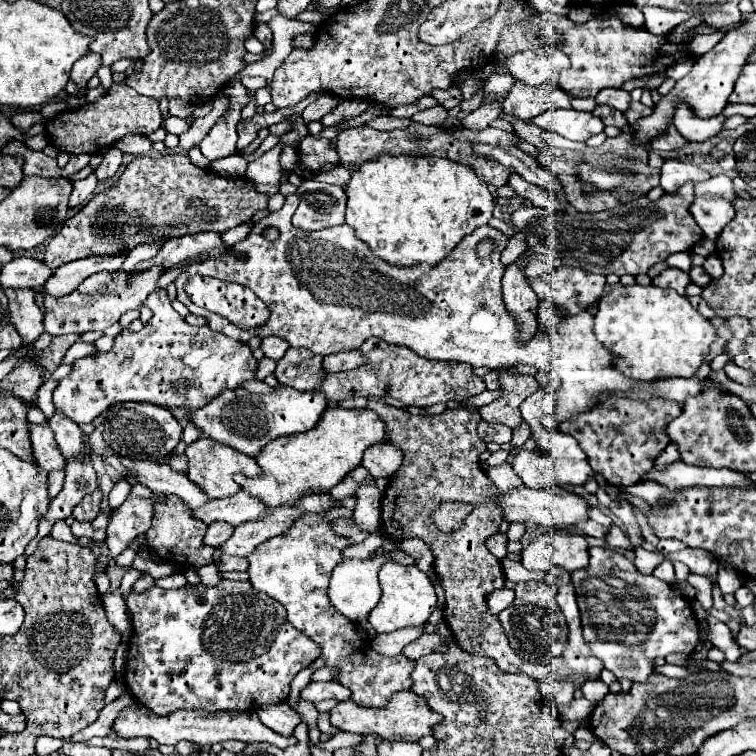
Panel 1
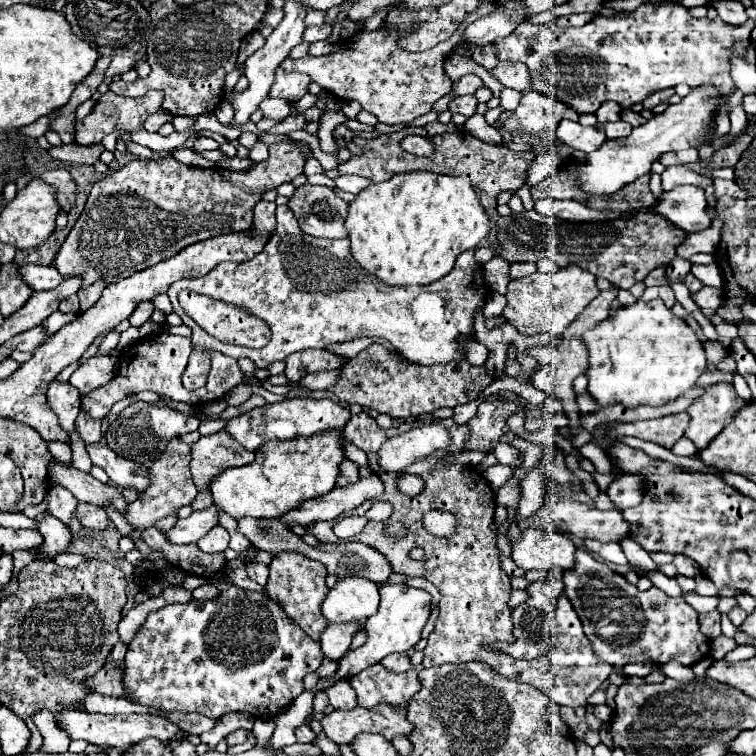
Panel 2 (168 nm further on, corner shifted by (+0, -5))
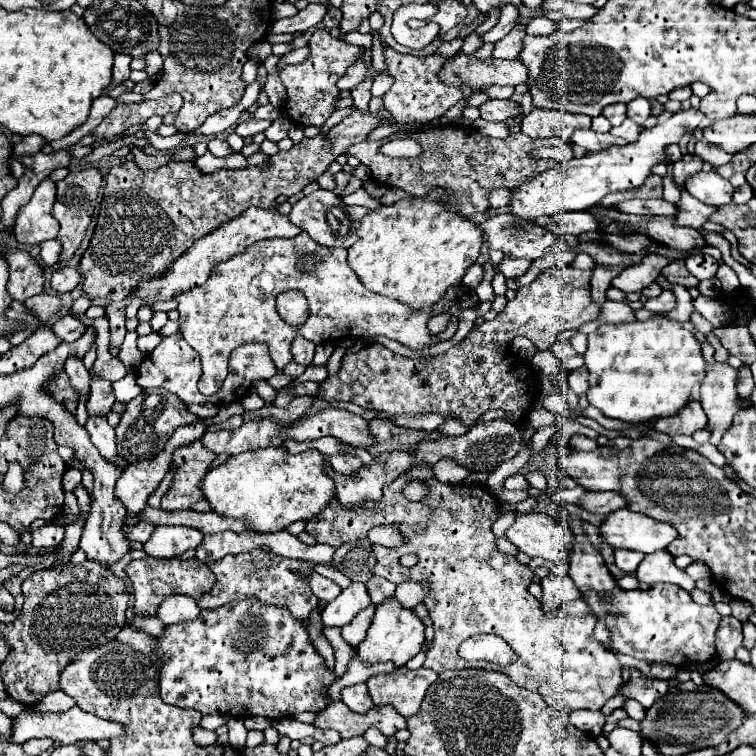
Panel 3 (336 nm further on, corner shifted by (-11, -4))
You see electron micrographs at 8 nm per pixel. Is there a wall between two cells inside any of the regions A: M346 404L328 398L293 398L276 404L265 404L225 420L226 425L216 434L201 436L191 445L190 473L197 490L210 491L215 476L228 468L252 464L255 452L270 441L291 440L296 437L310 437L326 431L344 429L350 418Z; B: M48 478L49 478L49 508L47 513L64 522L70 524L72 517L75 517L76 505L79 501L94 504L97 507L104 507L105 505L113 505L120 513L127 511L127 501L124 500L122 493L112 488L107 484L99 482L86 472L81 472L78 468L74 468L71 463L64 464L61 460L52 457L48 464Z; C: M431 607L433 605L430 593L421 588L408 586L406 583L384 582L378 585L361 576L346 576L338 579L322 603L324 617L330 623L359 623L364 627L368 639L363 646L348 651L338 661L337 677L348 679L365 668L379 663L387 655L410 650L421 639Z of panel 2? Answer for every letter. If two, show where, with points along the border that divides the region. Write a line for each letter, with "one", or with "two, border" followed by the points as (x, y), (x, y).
A: two, border (223, 429), (244, 448), (254, 452)
B: two, border (50, 485), (59, 484), (65, 487), (78, 501)
C: two, border (379, 585), (379, 604), (362, 625)

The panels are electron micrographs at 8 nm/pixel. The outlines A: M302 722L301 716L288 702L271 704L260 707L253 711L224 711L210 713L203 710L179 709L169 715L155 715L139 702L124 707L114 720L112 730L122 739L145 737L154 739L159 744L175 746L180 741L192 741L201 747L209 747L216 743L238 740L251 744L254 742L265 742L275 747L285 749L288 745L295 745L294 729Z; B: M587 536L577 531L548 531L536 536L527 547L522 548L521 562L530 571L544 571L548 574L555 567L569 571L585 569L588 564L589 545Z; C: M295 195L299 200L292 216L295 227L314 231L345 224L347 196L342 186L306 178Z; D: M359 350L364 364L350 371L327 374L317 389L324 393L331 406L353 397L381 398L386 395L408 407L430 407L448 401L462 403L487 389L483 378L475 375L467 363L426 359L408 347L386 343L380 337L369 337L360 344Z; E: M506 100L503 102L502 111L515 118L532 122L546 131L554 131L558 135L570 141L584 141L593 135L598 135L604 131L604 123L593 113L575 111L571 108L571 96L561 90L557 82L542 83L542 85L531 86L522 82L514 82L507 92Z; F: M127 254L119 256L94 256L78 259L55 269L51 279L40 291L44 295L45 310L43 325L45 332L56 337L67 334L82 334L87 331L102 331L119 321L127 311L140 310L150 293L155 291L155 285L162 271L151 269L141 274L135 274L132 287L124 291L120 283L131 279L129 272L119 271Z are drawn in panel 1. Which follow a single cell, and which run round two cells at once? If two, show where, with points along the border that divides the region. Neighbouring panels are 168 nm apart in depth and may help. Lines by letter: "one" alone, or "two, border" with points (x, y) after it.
A: two, border (257, 710), (258, 718), (266, 726), (284, 737), (293, 737)
B: one
C: one
D: one
E: two, border (571, 108), (547, 110), (537, 114), (530, 120)
F: two, border (118, 270), (96, 272), (88, 276), (69, 294), (59, 297), (44, 297)

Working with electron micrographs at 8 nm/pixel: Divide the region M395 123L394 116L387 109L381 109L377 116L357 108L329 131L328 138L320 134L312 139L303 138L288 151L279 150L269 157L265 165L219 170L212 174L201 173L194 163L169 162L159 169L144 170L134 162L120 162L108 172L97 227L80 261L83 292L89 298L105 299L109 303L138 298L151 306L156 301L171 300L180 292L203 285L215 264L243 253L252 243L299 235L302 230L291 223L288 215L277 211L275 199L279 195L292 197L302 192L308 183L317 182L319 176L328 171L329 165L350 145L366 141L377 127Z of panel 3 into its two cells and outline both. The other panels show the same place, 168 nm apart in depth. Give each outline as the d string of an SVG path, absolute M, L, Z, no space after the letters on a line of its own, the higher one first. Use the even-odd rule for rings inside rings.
M381 109L377 115L371 111L353 111L341 123L333 127L328 138L318 134L315 138L303 138L299 144L293 145L288 151L281 151L269 157L265 165L236 170L219 170L212 174L203 174L194 163L169 162L159 169L144 170L134 162L124 160L113 167L106 178L103 190L103 201L97 220L95 233L89 247L83 253L80 261L82 274L82 290L92 299L105 299L107 302L128 301L139 284L166 274L172 263L176 262L187 249L194 246L199 238L220 227L223 223L238 217L249 207L260 209L276 208L275 199L279 195L292 197L302 192L308 183L317 182L319 176L328 171L329 165L344 154L353 144L366 141L373 129L385 125L395 125L396 120L387 109Z
M249 207L238 217L223 223L217 229L211 231L211 234L199 238L194 246L187 249L176 262L172 263L170 270L166 271L166 274L158 278L142 281L139 284L139 288L136 288L135 292L128 296L128 301L135 298L144 299L146 304L151 306L156 301L171 300L180 292L203 285L215 264L238 255L238 253L243 253L252 243L273 238L289 239L299 235L299 233L302 233L302 230L299 230L299 227L291 223L288 215L279 213L276 208L260 209L259 207Z

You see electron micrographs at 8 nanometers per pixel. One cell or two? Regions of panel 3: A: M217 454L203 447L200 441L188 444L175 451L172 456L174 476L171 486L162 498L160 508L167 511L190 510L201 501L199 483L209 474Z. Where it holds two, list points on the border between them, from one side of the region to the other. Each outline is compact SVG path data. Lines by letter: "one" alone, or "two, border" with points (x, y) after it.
A: one

